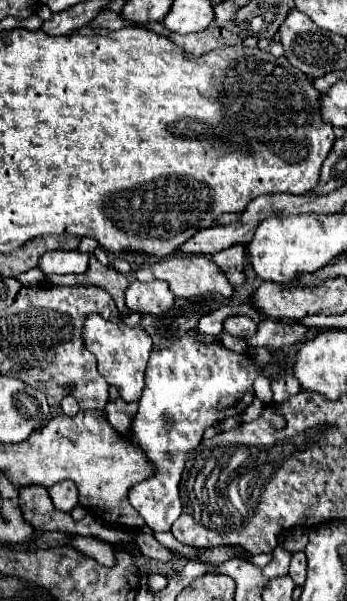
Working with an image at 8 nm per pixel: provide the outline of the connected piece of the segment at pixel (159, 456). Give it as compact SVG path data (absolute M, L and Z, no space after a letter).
M190 330L170 348L152 352L146 368L144 394L130 434L130 442L138 444L158 470L154 478L138 482L128 492L130 504L154 532L170 530L182 514L182 502L178 496L182 466L186 466L186 454L192 454L202 442L204 430L226 416L242 414L256 398L252 388L254 380L258 376L270 380L282 378L284 366L290 364L290 356L278 360L272 354L272 360L262 366L248 354L228 350L222 342L204 344L196 334L200 332Z

